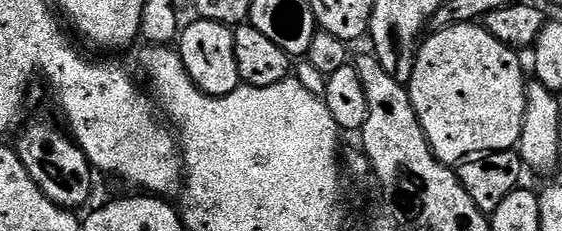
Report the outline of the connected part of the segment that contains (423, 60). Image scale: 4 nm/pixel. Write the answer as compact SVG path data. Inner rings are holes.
M457 23L425 36L419 46L416 62L407 78L406 88L422 131L443 165L459 166L460 162L481 153L516 149L520 144L522 123L526 115L526 76L521 54L490 35L483 24Z

